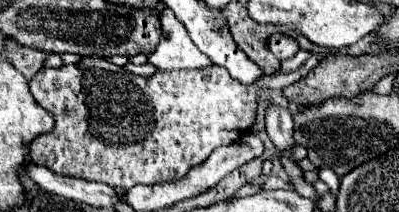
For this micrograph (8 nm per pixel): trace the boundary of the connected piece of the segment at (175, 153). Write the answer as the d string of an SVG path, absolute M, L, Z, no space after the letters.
M323 54L312 55L295 71L263 75L249 85L231 79L227 69L219 65L187 71L159 71L153 77L137 77L125 67L117 67L109 59L95 55L87 55L75 65L41 69L29 81L29 87L33 97L53 115L55 127L31 141L29 159L59 175L107 183L115 191L129 191L137 183L155 185L183 179L189 169L203 163L213 149L235 143L249 129L255 119L259 88L270 85L270 88L283 89L305 77L324 57Z

